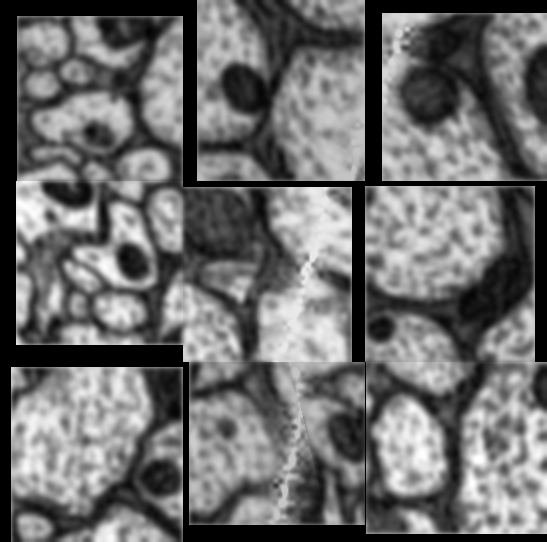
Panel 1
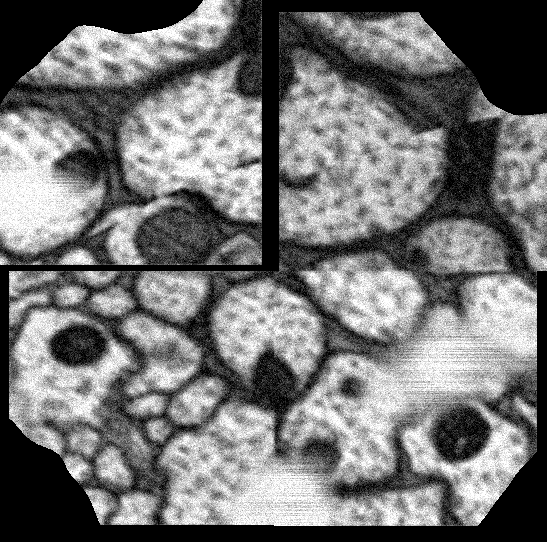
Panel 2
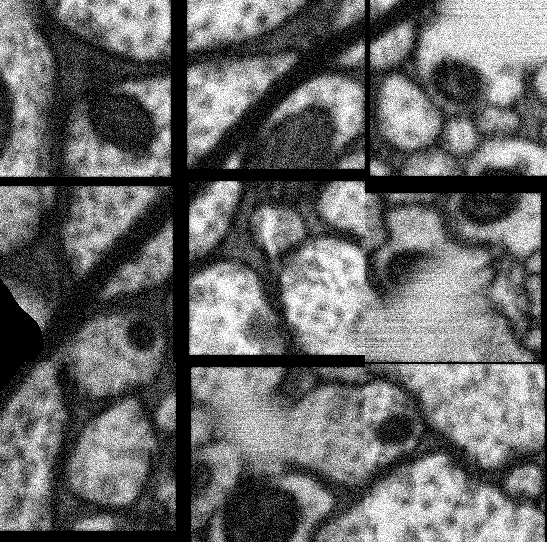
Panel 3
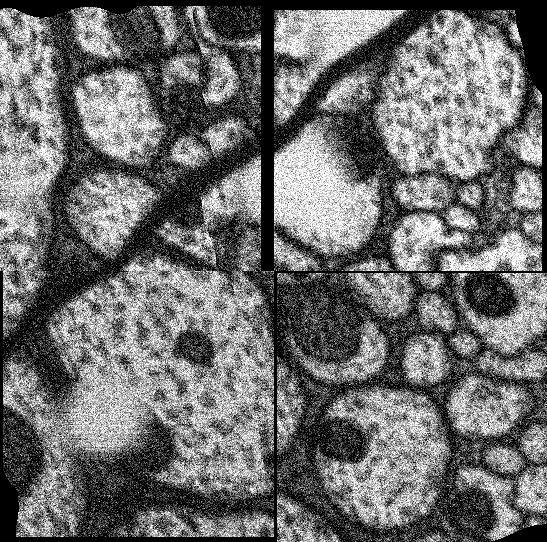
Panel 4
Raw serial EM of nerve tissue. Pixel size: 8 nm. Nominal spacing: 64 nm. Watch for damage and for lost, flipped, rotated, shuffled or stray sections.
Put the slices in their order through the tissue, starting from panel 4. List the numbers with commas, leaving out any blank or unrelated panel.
4, 2, 1, 3

